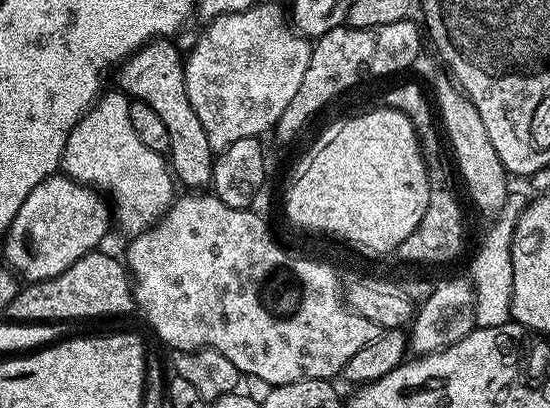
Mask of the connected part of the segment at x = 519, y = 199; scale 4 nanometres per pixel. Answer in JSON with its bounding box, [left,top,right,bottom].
[470,189,530,327]

